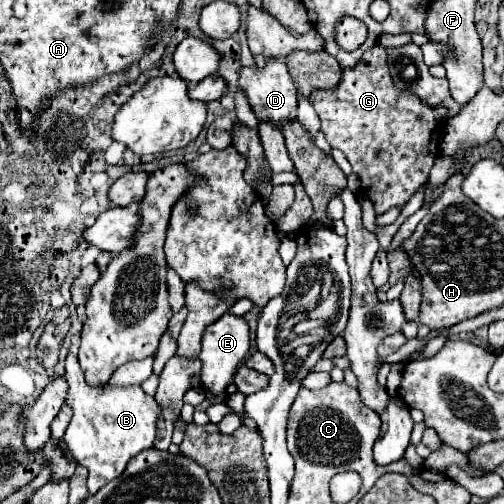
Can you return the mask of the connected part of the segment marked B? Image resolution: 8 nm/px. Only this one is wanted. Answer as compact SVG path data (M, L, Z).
M74 355L66 357L66 383L68 383L68 395L66 395L66 405L72 407L72 419L64 435L64 443L72 457L76 459L78 465L84 465L90 475L88 475L88 493L94 495L100 487L110 483L112 479L120 477L132 457L136 457L140 451L150 449L156 441L156 415L160 415L160 407L154 401L154 397L146 395L142 387L132 385L132 387L88 387L84 381L84 373L80 369L80 363Z

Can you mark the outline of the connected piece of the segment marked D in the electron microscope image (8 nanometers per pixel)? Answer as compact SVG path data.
M274 59L272 63L268 61L264 65L264 69L258 69L256 65L254 67L242 67L238 85L244 91L258 121L264 121L264 123L270 123L270 125L282 129L286 123L292 123L296 119L298 91L296 91L296 85L288 73L284 59Z

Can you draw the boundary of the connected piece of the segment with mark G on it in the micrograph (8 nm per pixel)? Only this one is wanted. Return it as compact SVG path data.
M376 45L362 55L362 61L354 69L344 69L342 83L332 91L316 91L312 95L312 105L322 121L322 133L330 147L340 149L352 165L352 171L358 175L364 195L372 201L376 215L386 213L392 207L404 207L410 197L426 185L430 169L436 163L440 153L438 141L442 123L448 115L446 107L428 107L416 95L402 95L388 73L388 53L386 47Z

